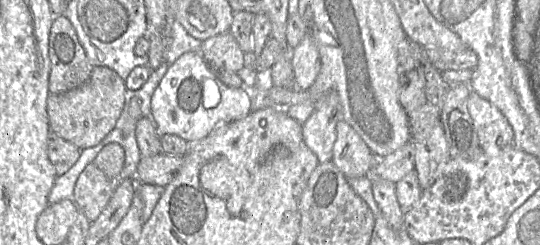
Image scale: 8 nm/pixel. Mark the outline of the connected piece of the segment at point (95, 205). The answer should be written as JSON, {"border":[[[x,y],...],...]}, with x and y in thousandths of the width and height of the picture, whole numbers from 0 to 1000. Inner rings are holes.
{"border":[[[174,665],[163,669],[143,731],[135,820],[161,894],[174,906],[202,829],[213,743]]]}

